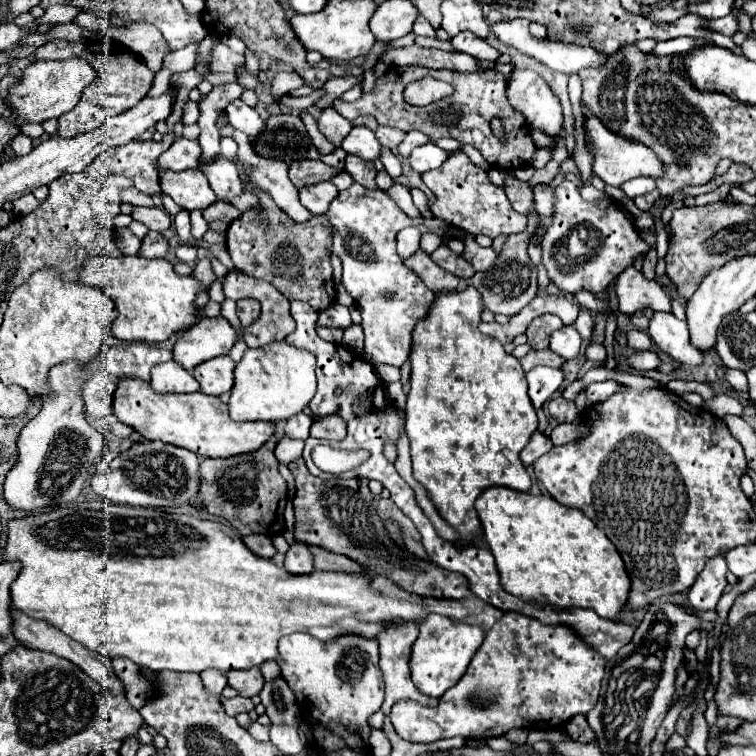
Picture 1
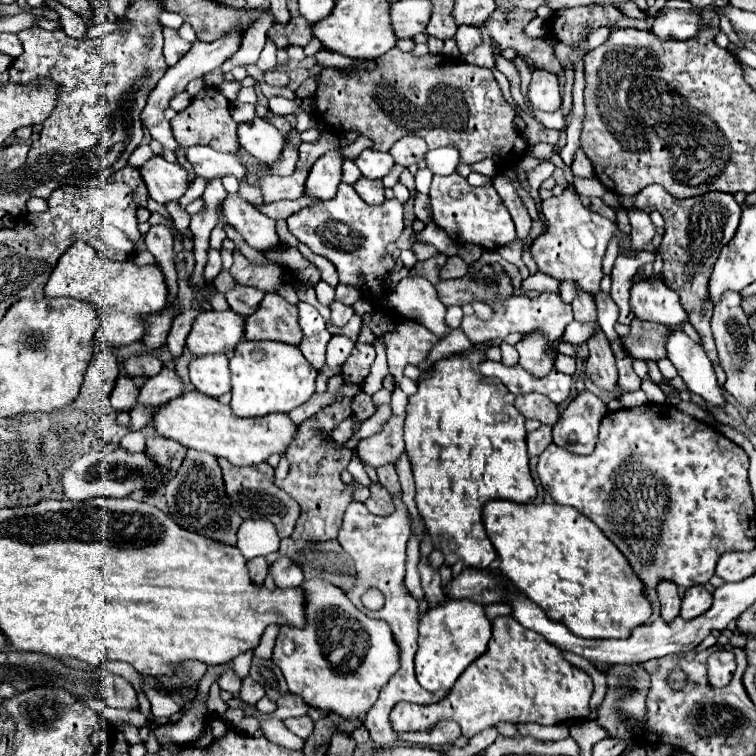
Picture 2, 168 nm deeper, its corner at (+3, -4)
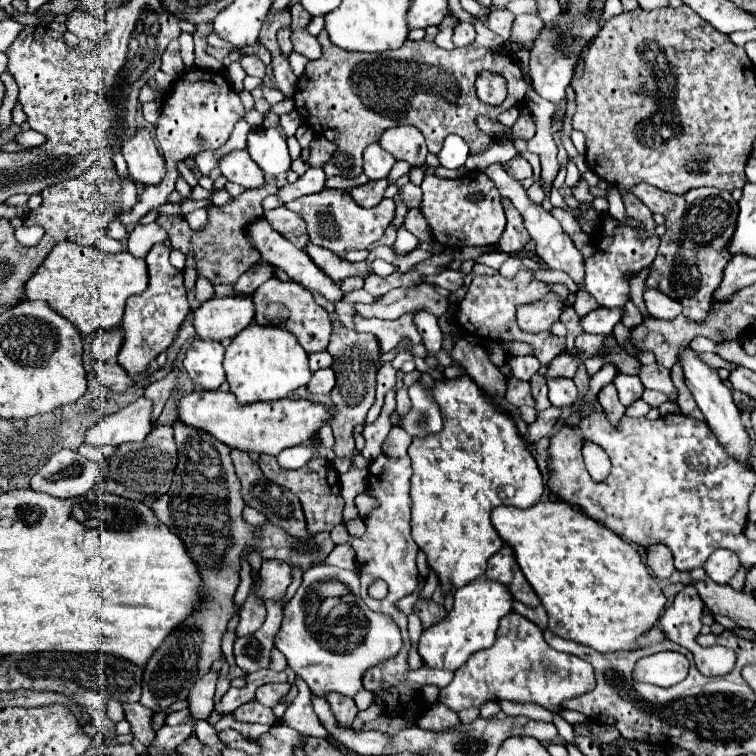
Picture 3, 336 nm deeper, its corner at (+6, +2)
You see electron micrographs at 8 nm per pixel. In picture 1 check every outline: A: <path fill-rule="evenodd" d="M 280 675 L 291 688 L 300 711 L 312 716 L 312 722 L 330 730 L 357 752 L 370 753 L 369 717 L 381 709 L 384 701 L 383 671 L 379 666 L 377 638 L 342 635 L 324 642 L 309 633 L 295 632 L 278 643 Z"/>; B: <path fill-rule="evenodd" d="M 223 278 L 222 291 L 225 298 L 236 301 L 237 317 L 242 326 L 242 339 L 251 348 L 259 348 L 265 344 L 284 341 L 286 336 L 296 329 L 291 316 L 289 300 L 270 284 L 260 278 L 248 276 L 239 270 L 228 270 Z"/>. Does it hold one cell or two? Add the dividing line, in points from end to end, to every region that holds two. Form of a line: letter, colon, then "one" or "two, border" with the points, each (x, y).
A: one
B: two, border (236, 301), (242, 297), (253, 297), (260, 305), (258, 318), (242, 328)

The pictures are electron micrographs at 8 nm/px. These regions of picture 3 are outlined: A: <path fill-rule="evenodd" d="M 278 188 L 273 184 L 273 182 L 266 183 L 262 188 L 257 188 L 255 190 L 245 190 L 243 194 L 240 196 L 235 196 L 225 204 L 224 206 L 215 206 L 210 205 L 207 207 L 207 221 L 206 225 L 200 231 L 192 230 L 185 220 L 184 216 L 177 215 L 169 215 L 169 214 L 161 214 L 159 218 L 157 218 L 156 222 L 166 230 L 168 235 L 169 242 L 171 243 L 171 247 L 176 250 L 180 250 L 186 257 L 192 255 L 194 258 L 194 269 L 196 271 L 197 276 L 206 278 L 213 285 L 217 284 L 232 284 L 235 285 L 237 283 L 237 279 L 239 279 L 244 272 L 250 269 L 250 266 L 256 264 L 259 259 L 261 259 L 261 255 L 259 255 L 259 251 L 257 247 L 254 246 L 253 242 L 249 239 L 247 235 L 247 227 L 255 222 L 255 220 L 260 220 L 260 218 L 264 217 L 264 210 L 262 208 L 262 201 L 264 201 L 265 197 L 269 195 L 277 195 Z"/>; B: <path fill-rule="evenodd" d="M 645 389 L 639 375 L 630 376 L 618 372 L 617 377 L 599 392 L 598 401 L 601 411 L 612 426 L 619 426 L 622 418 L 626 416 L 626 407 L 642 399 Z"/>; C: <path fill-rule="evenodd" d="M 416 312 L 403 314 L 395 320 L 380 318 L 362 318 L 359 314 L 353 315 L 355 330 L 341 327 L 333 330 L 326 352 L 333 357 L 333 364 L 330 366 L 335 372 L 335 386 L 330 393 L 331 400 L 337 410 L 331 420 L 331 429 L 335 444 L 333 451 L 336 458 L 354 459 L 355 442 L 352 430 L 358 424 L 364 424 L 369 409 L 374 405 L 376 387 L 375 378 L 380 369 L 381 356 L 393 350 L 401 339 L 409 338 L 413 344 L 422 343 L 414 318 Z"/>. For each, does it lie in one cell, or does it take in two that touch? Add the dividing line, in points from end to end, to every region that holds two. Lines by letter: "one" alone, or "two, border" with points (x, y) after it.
A: one
B: two, border (613, 381), (618, 400), (625, 407)
C: two, border (355, 330), (360, 333), (372, 333), (384, 352)

